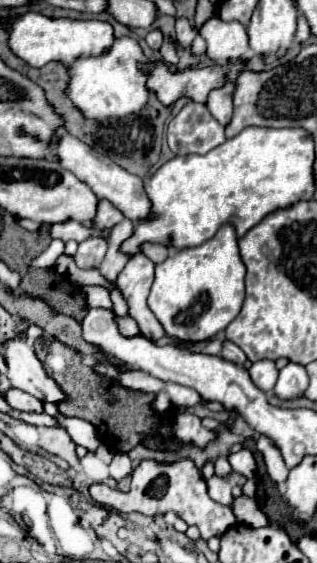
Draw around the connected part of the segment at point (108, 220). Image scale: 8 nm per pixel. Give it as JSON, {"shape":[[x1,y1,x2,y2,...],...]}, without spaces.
{"shape":[[100,198,98,200,98,208,96,208,96,218,92,220,92,226,98,230,110,230,112,226,116,226,118,222,124,220,124,214,112,206,112,202]]}

